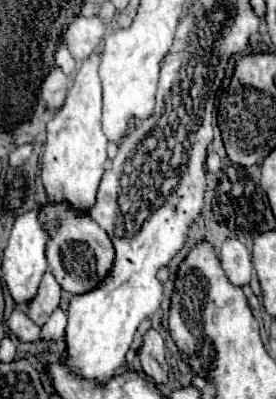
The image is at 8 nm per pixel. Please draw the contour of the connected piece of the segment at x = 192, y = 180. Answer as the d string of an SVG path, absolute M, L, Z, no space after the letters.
M205 115L205 123L201 123L201 127L197 127L197 135L193 135L193 151L189 151L189 167L185 167L185 175L181 175L181 183L173 185L173 189L171 189L173 195L169 195L169 199L165 199L165 203L161 203L161 207L157 207L157 211L153 211L153 215L149 215L149 219L145 219L145 223L141 223L141 231L137 231L137 235L133 235L133 239L121 239L121 235L113 235L113 227L109 227L107 235L115 247L113 267L99 281L99 285L95 289L75 295L71 299L69 311L67 311L69 313L69 321L65 327L67 365L75 373L81 373L83 377L99 381L99 383L109 381L113 377L113 373L125 363L125 355L133 343L135 331L141 325L141 321L151 317L161 307L163 283L157 279L157 271L161 267L169 265L169 261L185 247L189 231L201 217L201 209L205 205L205 189L207 189L205 161L207 161L207 149L211 143L213 143L213 115Z

